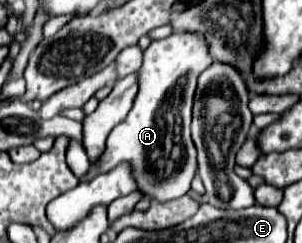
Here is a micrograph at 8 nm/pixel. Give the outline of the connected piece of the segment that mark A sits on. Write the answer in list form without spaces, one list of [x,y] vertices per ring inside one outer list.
[[[176,31],[166,39],[152,41],[152,45],[144,51],[144,65],[138,73],[138,95],[134,99],[134,107],[130,109],[128,117],[118,123],[106,141],[106,151],[102,153],[100,161],[90,167],[88,175],[82,181],[90,181],[92,177],[110,171],[122,161],[128,161],[134,169],[134,177],[138,181],[138,189],[154,199],[154,201],[170,201],[182,197],[190,189],[190,181],[196,173],[196,147],[190,139],[190,119],[192,119],[192,101],[196,91],[198,75],[212,65],[212,57],[208,53],[208,41],[202,33],[190,31]]]

